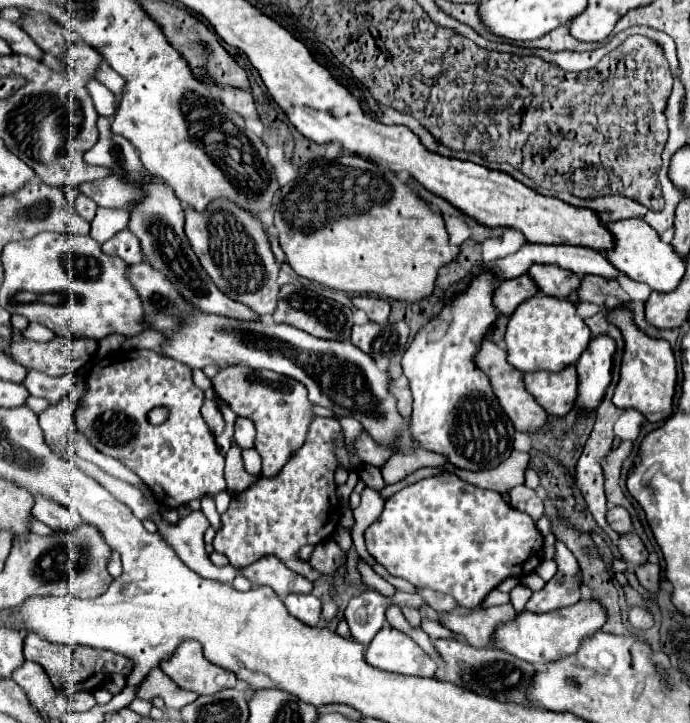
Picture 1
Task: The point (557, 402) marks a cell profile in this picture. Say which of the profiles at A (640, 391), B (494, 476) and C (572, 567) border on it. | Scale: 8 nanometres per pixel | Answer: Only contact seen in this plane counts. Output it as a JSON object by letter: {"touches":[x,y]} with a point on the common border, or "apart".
{"A":"apart","B":"apart","C":"apart"}

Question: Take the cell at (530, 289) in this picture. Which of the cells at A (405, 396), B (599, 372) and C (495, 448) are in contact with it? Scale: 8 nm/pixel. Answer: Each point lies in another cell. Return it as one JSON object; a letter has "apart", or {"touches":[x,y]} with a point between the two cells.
{"A":"apart","B":"apart","C":{"touches":[492,297]}}

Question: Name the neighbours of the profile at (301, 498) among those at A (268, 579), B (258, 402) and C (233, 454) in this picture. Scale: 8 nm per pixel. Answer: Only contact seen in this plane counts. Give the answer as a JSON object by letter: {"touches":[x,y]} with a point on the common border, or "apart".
{"A":{"touches":[281,562]},"B":{"touches":[293,453]},"C":{"touches":[246,489]}}

